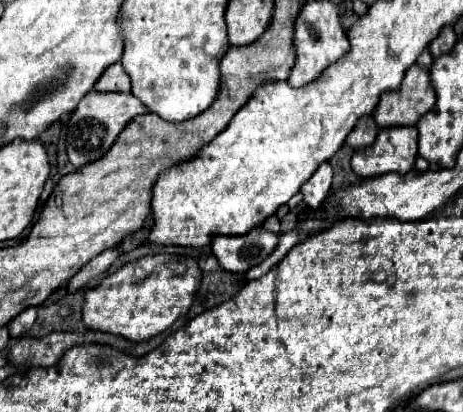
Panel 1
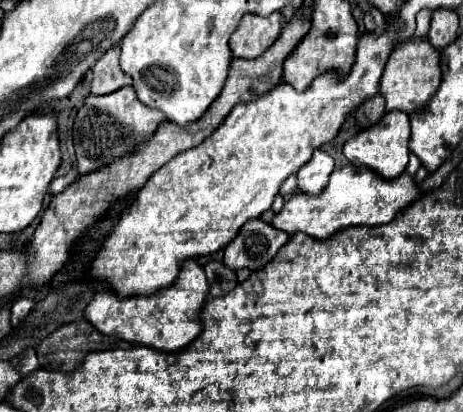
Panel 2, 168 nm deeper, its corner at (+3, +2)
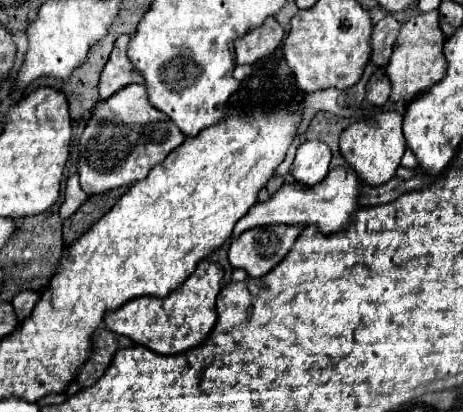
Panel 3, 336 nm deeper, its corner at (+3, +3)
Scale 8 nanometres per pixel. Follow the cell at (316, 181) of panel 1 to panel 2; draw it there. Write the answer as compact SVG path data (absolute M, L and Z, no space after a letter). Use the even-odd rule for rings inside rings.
M314 151L310 163L304 169L298 169L298 189L310 195L318 195L326 185L334 169L334 159L324 151Z

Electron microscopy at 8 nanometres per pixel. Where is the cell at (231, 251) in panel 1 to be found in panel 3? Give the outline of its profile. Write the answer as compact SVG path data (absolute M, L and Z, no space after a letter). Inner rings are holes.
M260 226L242 232L232 240L228 260L232 268L242 268L248 276L264 276L278 266L292 250L302 226Z

